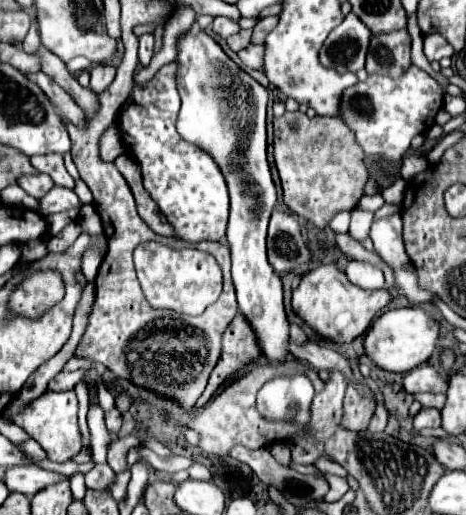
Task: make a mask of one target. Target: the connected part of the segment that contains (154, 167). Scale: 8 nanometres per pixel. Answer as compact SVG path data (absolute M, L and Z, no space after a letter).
M175 63L163 65L145 87L133 87L117 125L127 151L141 165L143 187L173 227L173 237L189 243L221 241L229 213L227 185L217 163L199 147L185 143L175 129L179 113L175 69Z

